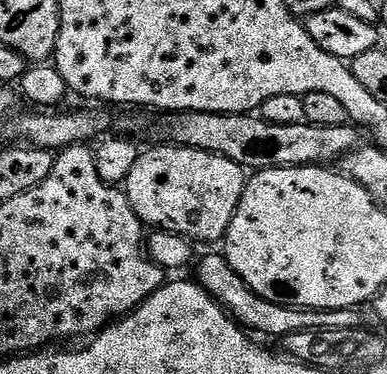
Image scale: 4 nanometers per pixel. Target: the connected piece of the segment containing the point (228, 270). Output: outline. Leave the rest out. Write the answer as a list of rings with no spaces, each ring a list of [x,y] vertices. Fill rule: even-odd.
[[[225,253],[210,254],[202,263],[199,261],[196,281],[199,286],[210,291],[225,310],[247,331],[255,335],[267,334],[270,338],[284,340],[290,334],[296,332],[308,332],[309,330],[352,330],[357,331],[358,326],[366,322],[361,309],[352,310],[306,310],[303,306],[285,306],[279,302],[268,300],[260,296],[244,279],[232,264],[228,264]]]

